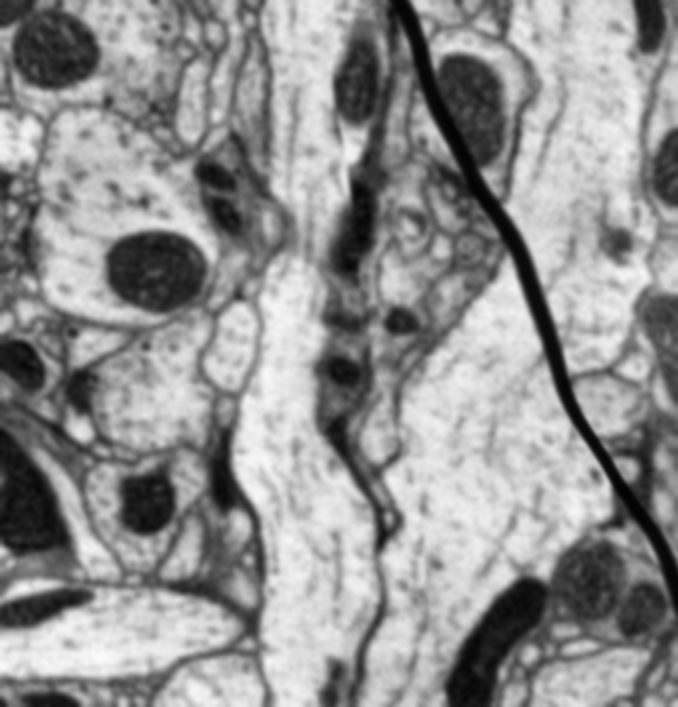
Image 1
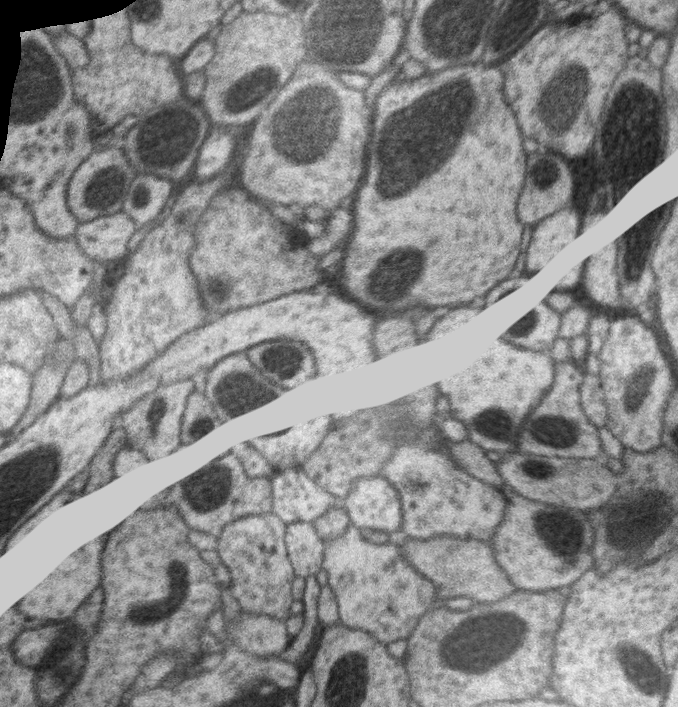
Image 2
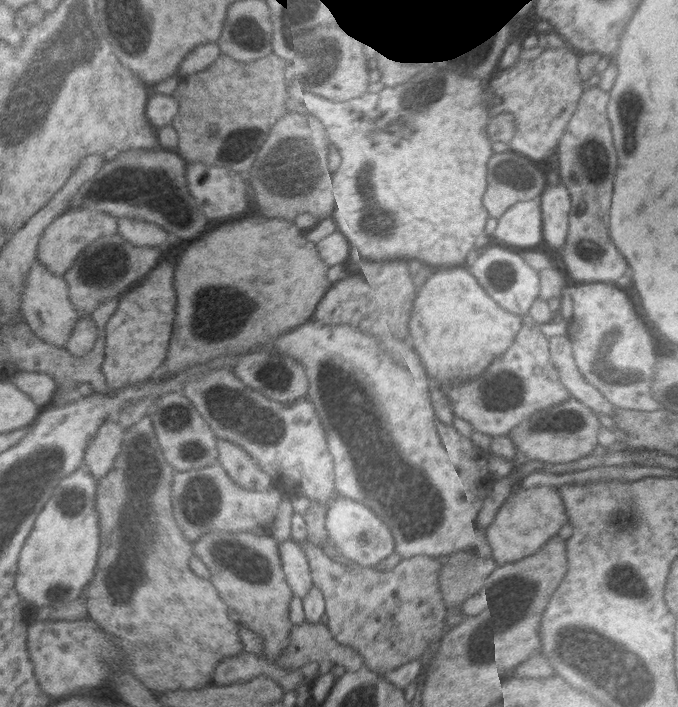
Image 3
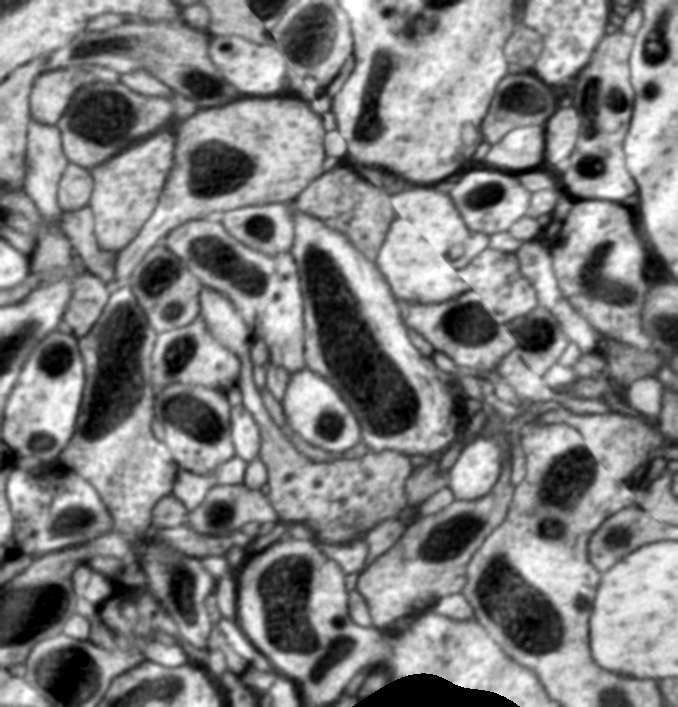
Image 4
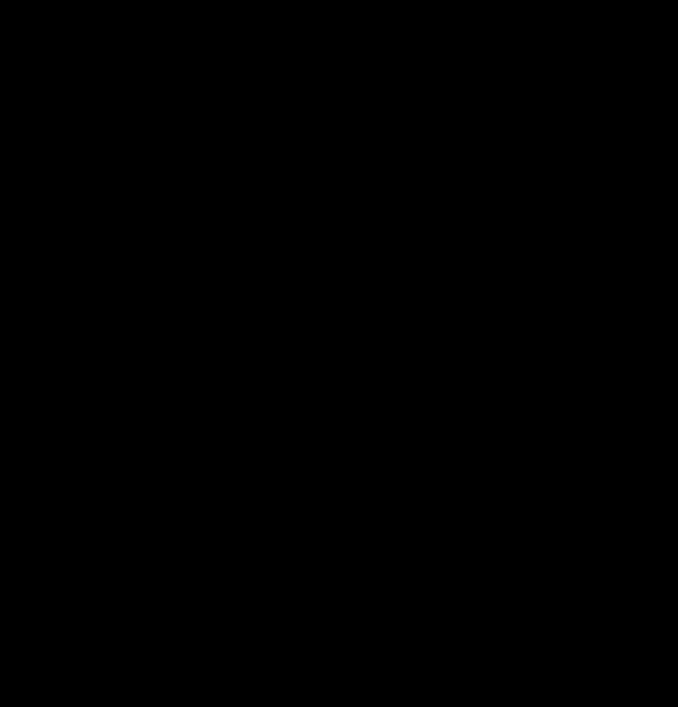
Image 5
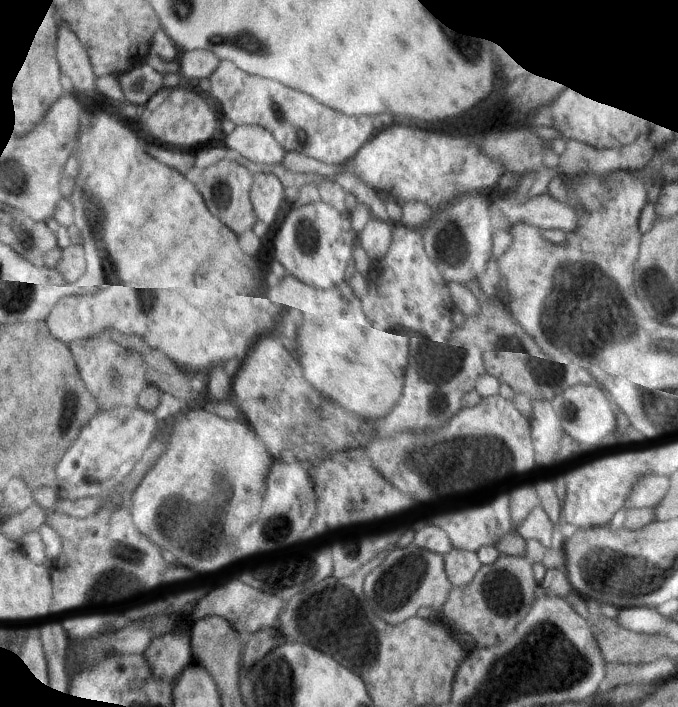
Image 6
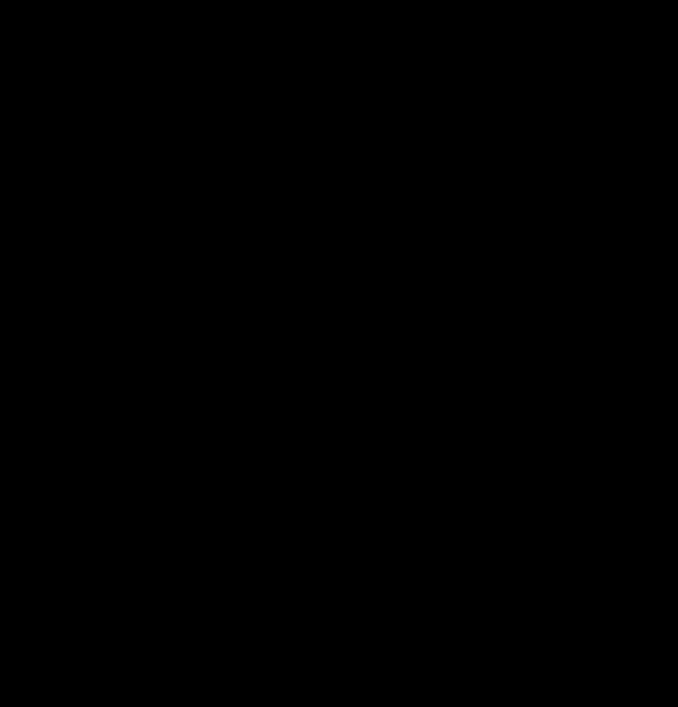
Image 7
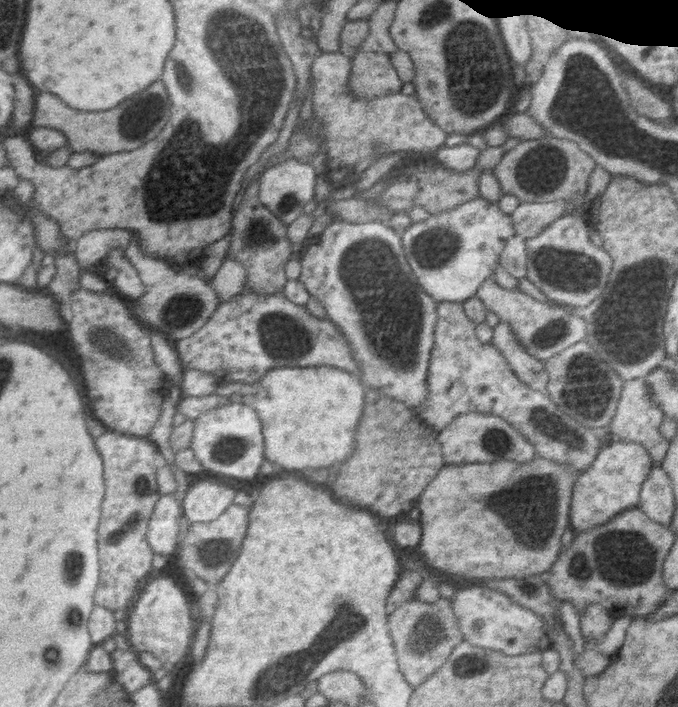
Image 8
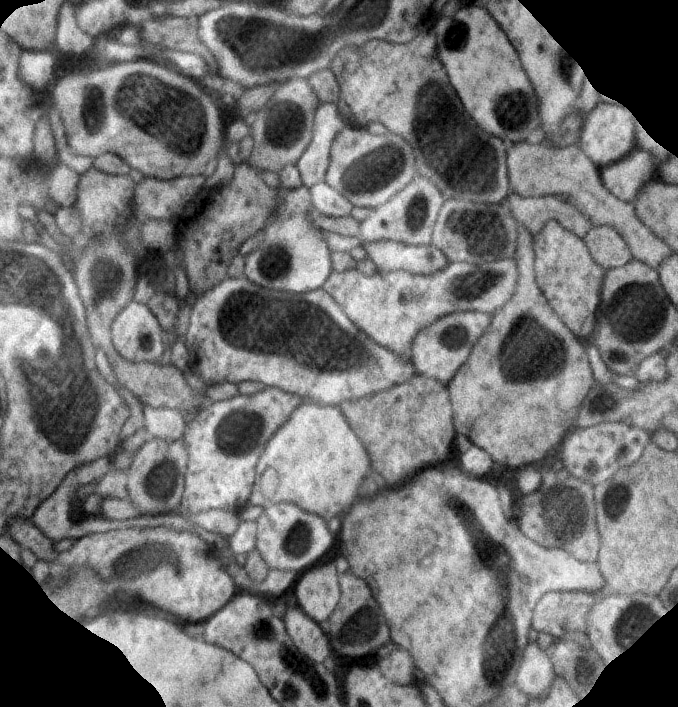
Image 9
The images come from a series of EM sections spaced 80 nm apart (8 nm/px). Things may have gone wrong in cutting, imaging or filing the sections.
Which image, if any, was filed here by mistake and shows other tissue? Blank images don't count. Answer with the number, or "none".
1

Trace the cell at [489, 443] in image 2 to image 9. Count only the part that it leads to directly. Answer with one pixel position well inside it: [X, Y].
[321, 463]

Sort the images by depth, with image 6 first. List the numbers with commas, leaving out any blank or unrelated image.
6, 8, 9, 4, 3, 2

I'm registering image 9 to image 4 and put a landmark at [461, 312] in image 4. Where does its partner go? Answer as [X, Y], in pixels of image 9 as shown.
[247, 441]

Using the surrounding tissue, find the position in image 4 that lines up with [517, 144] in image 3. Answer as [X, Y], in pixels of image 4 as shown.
[535, 69]

